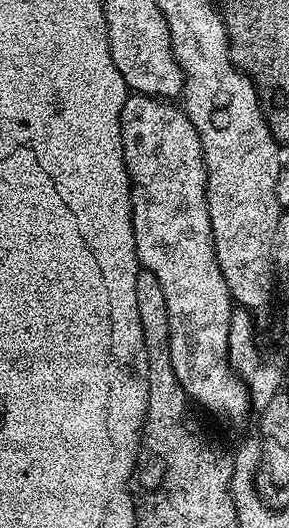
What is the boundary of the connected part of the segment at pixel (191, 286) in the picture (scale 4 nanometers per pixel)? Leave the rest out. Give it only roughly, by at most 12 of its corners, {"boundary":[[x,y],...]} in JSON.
{"boundary":[[131,92],[121,144],[139,264],[196,407],[243,422],[197,128]]}

